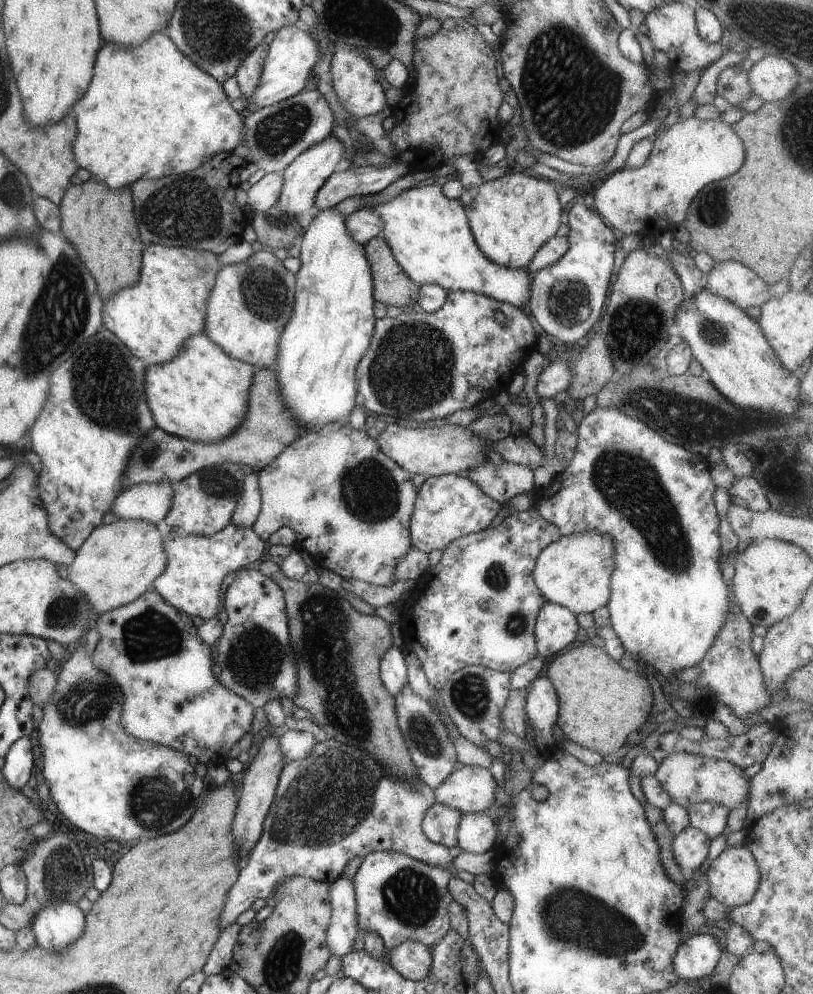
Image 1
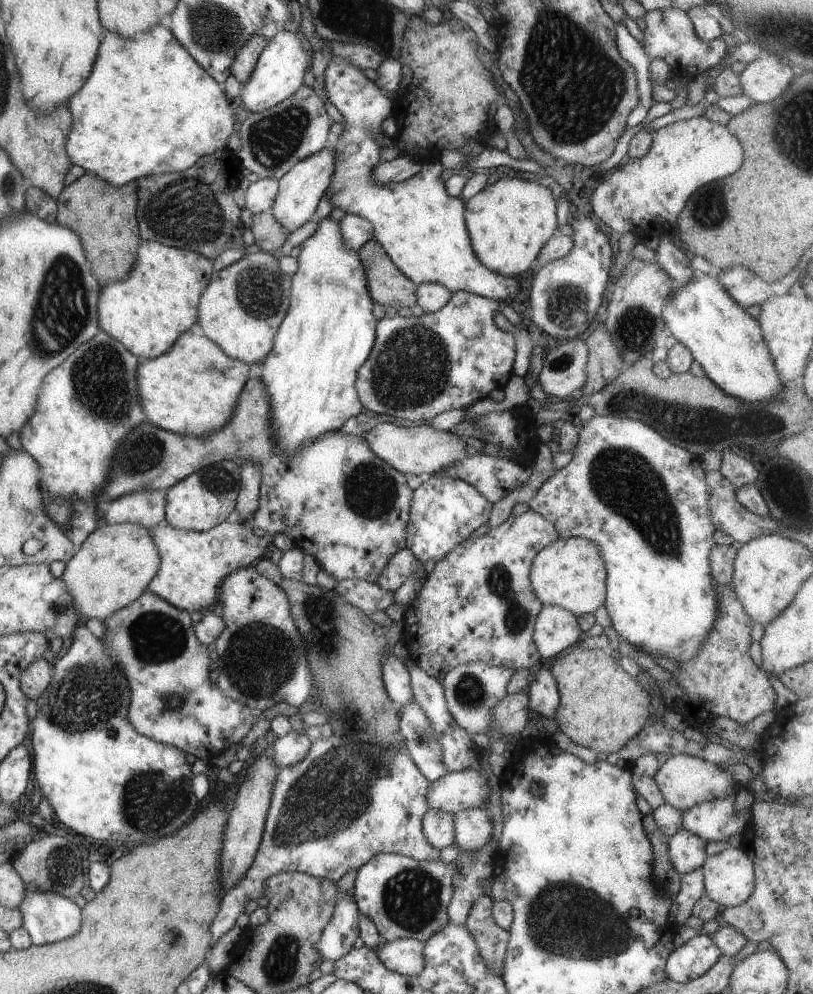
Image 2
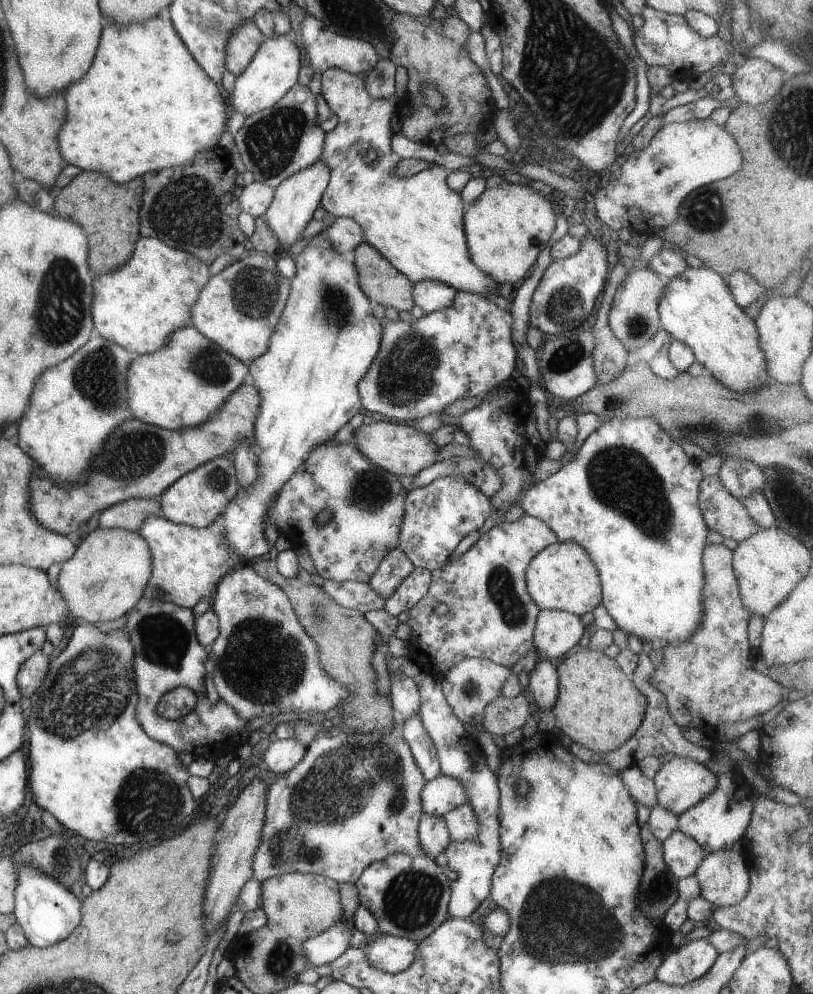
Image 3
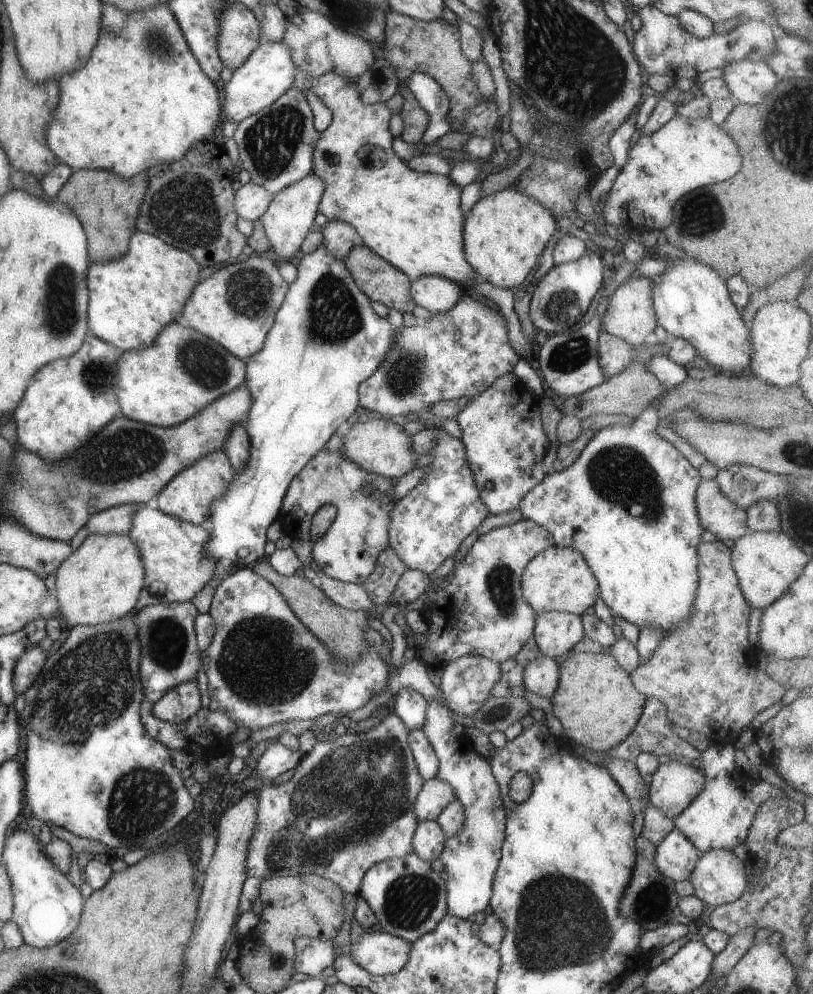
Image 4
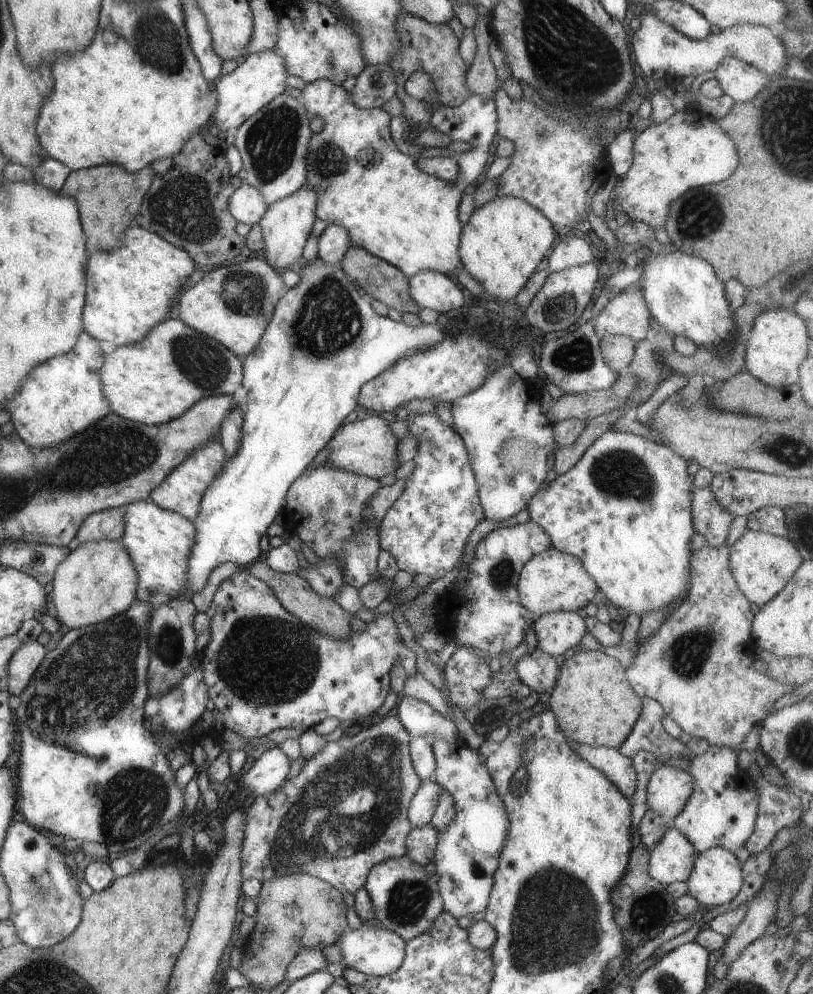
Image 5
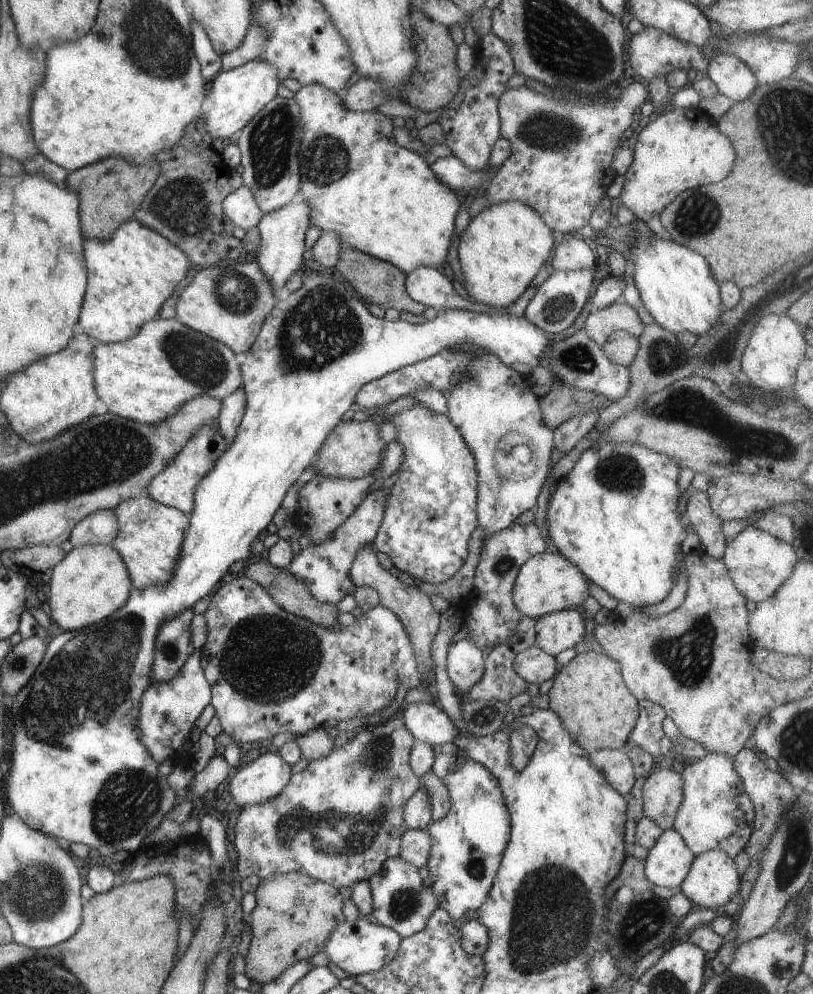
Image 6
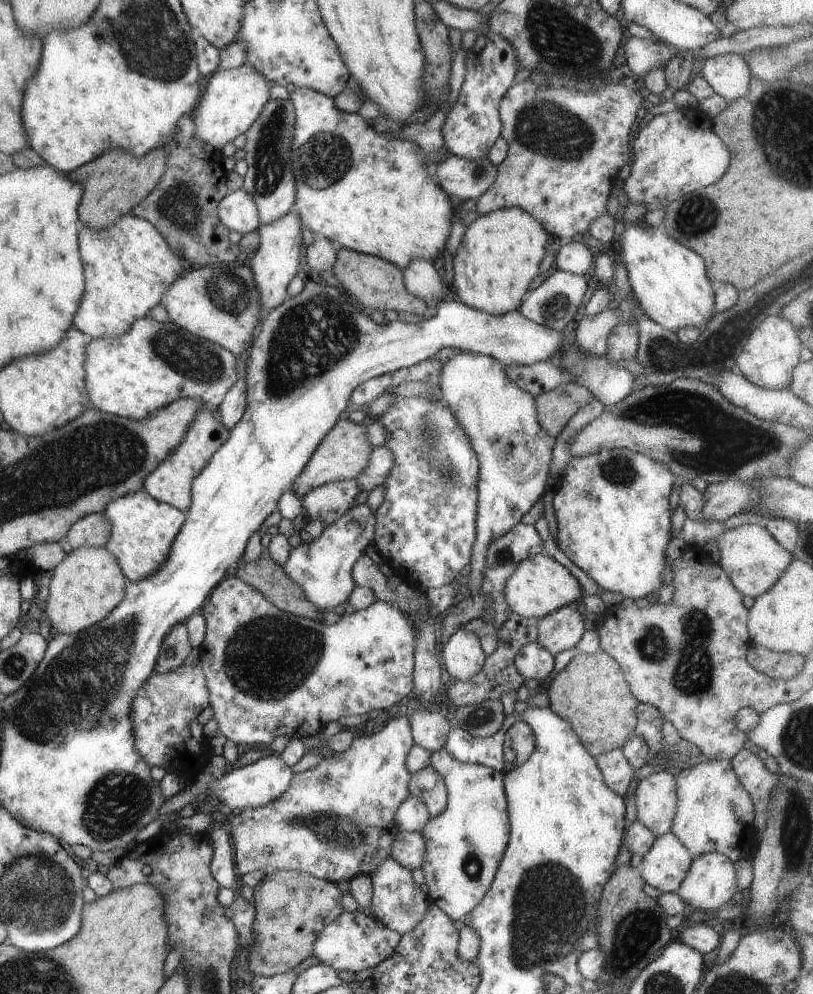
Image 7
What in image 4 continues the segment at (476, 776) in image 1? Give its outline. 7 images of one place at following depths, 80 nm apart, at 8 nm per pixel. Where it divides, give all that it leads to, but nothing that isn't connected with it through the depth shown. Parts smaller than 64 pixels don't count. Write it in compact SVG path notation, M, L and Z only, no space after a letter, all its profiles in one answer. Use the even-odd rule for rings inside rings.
M433 777L423 781L413 803L418 822L434 821L447 803L455 800L452 786Z

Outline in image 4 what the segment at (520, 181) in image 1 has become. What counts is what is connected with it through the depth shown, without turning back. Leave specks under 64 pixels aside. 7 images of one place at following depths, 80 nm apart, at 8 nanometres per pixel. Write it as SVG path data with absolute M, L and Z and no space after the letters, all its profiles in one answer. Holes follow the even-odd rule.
M509 187L480 197L467 212L462 231L465 260L481 281L511 290L521 284L525 276L535 268L546 242L555 232L555 219L539 201L528 197L523 191Z

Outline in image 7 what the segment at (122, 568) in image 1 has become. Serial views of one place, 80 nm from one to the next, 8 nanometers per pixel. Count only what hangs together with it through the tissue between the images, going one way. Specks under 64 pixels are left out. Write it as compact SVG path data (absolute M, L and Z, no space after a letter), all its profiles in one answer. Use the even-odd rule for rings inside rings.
M104 546L71 549L53 567L45 616L57 633L75 635L105 618L121 602L126 582L116 558Z

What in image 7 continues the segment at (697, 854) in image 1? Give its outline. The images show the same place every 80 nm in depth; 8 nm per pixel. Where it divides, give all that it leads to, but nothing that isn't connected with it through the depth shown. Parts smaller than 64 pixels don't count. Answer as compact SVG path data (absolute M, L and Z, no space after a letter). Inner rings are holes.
M669 830L653 841L638 868L647 886L668 893L678 889L691 861L689 851Z

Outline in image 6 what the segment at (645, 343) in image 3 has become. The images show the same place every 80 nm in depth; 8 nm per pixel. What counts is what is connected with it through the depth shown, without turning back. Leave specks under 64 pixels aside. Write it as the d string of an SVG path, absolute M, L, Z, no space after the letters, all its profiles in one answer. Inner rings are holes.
M621 298L601 310L591 311L584 321L583 328L594 344L601 347L613 331L623 331L638 338L644 326L635 309Z

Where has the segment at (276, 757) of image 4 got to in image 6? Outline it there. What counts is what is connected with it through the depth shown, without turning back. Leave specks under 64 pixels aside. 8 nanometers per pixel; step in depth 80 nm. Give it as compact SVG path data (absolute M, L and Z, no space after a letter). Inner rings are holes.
M275 749L265 751L232 776L228 793L242 807L257 804L279 794L291 775L290 764Z

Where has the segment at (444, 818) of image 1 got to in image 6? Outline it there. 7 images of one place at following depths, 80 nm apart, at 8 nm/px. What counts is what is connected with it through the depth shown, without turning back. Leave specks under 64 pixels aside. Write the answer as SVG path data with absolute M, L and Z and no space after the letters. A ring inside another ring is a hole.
M427 828L405 829L405 832L400 838L400 851L398 856L418 869L428 862L430 844L431 839Z

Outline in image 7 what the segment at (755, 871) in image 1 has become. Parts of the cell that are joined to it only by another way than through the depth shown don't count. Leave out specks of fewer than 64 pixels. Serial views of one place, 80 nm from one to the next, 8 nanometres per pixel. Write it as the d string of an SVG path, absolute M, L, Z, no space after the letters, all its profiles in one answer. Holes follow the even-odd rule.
M701 853L692 857L685 878L678 886L676 893L685 904L700 911L715 911L723 903L730 902L737 897L735 890L735 868L733 862L721 853Z

